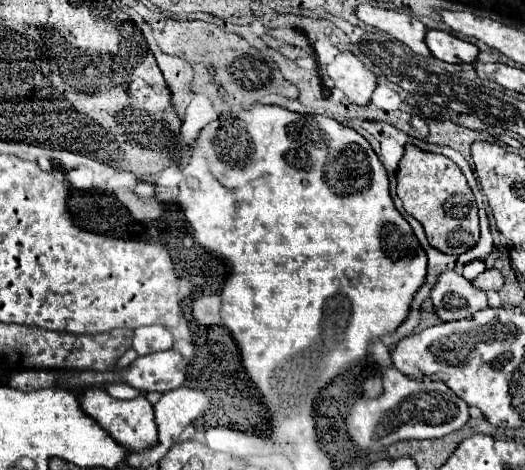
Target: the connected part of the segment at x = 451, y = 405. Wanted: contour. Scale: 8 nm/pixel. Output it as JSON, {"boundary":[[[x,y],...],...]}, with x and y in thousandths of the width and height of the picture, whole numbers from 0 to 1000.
{"boundary":[[[728,728],[709,732],[709,757],[731,783],[728,813],[731,834],[712,847],[686,847],[674,855],[667,885],[659,889],[659,911],[670,936],[697,966],[705,957],[739,953],[762,936],[811,936],[811,932],[842,932],[891,898],[891,864],[880,855],[846,813],[823,809],[785,809],[770,800],[762,787],[747,779],[743,745]]]}

